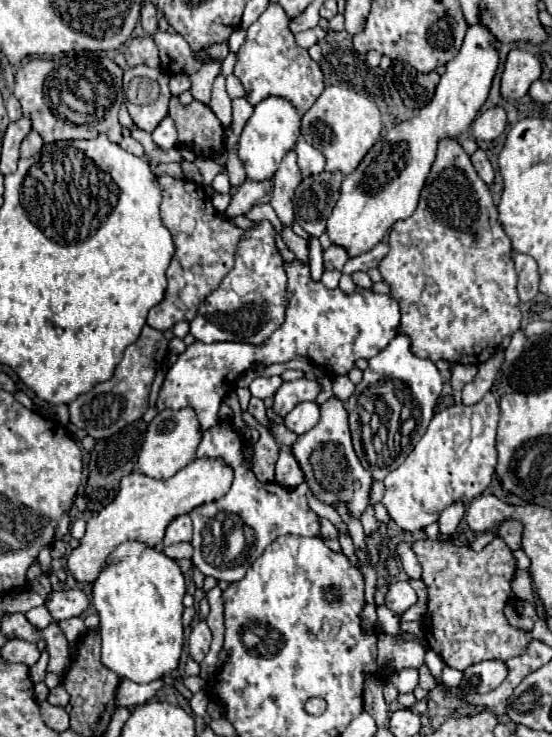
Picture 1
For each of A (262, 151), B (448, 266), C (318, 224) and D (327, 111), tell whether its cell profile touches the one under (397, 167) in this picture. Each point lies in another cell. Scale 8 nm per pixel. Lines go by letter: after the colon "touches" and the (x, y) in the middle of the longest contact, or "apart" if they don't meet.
A: apart
B: touches (424, 183)
C: touches (334, 203)
D: touches (362, 157)

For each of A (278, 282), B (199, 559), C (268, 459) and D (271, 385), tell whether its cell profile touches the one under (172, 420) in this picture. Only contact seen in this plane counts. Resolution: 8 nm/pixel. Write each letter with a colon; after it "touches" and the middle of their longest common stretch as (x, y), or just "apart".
A: apart
B: touches (199, 444)
C: apart
D: apart

